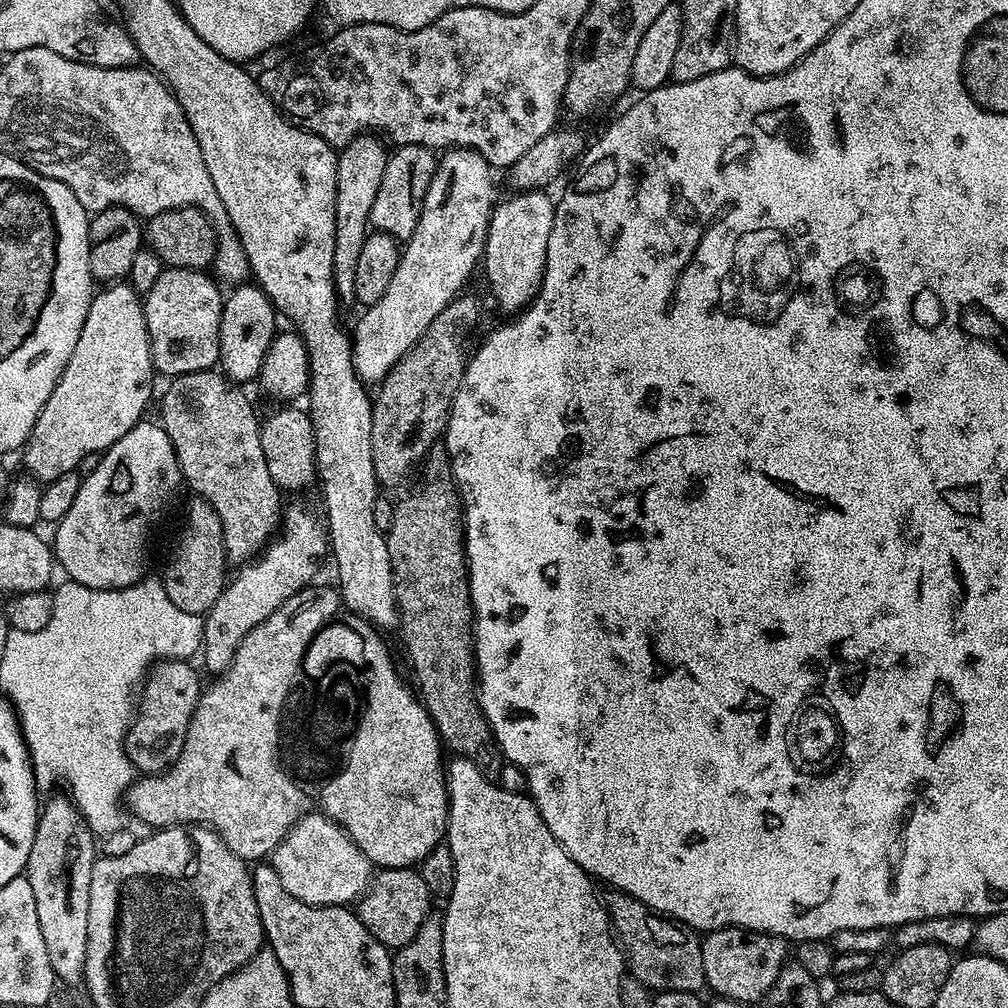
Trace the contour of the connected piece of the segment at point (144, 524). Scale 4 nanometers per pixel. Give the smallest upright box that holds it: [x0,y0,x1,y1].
[54,418,182,589]

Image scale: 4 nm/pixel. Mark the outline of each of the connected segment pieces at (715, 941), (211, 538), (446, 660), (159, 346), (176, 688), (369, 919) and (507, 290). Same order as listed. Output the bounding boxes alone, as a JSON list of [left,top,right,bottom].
[[700,928,790,1006],[162,498,230,616],[386,443,494,762],[143,267,224,378],[124,660,202,774],[354,867,434,950],[482,190,556,314]]

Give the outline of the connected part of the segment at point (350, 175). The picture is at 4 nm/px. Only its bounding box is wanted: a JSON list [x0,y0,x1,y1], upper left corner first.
[332,134,389,304]

